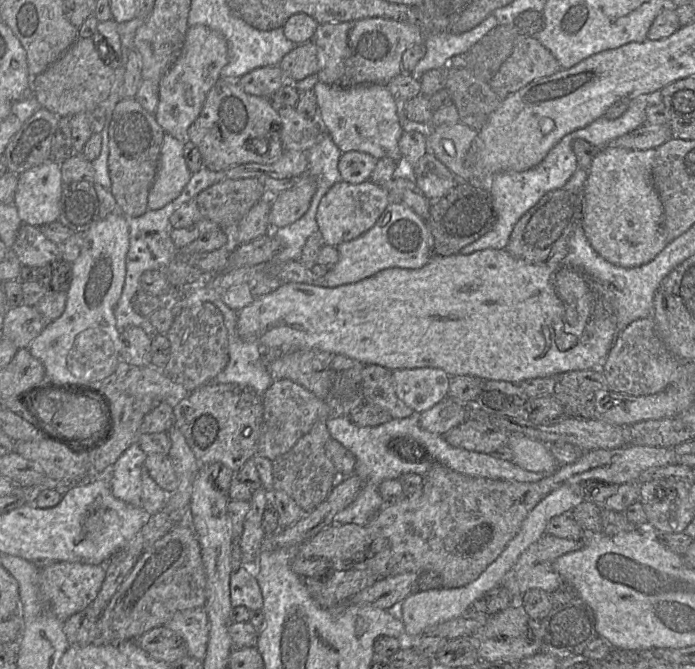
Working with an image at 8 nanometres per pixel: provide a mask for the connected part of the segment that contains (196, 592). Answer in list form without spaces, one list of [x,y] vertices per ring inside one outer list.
[[[189,520],[174,526],[145,549],[119,585],[99,617],[99,637],[94,644],[116,644],[134,640],[166,624],[178,611],[204,607],[206,574],[198,538]]]

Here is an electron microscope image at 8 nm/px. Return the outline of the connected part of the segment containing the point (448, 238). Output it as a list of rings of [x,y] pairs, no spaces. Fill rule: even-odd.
[[[459,181],[444,197],[433,201],[426,221],[432,236],[432,256],[450,256],[488,233],[497,222],[497,210],[487,187]]]

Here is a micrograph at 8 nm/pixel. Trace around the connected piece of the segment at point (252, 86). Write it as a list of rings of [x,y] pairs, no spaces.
[[[278,65],[257,68],[237,81],[246,93],[259,97],[278,92],[287,83],[286,76]]]

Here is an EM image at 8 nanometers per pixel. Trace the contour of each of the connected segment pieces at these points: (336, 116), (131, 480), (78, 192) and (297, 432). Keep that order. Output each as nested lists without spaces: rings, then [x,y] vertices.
[[[318,82],[314,92],[319,107],[319,120],[342,153],[360,151],[376,159],[392,158],[403,165],[399,148],[399,140],[404,132],[399,118],[400,105],[387,86],[359,84],[342,88]]]
[[[135,443],[129,446],[104,472],[110,472],[113,496],[134,507],[142,507],[141,474],[146,453]]]
[[[63,183],[58,222],[74,233],[85,233],[98,218],[99,200],[94,183]]]
[[[288,379],[275,380],[262,396],[263,419],[257,454],[273,461],[288,452],[317,421],[331,417],[328,405],[315,394]]]

